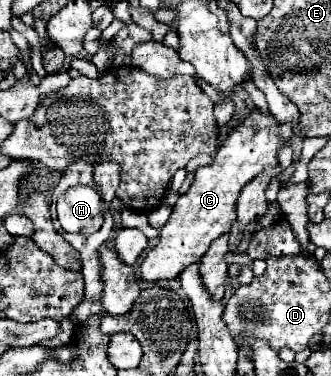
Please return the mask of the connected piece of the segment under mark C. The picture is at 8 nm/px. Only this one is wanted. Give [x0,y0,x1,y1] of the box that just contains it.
[140,109,292,283]

